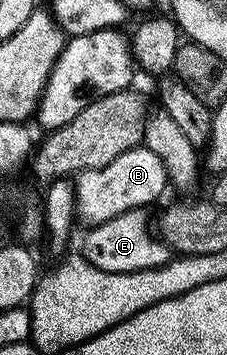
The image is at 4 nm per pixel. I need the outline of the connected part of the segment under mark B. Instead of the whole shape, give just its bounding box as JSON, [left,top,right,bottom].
[75,145,171,228]

